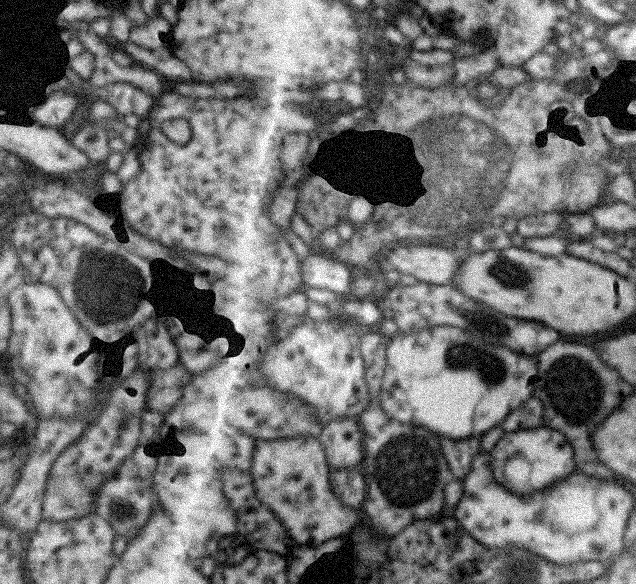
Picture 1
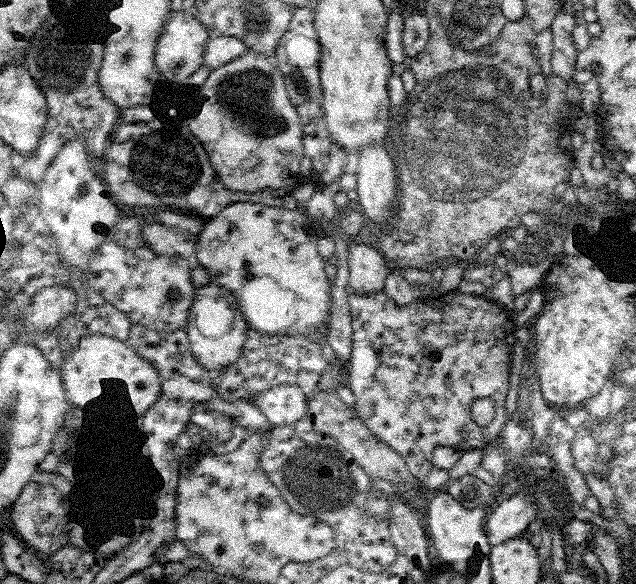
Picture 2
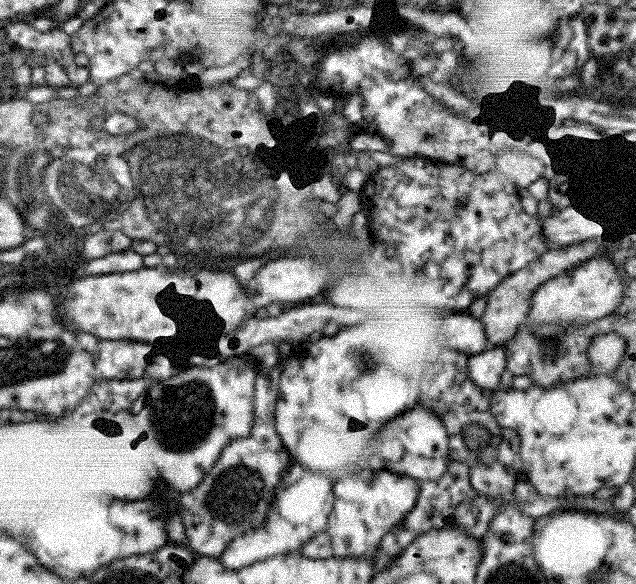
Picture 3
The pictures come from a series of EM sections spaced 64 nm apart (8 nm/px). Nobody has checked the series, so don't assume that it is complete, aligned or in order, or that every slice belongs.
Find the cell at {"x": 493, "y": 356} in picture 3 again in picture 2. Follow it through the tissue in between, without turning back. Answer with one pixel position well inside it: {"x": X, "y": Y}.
{"x": 285, "y": 404}

